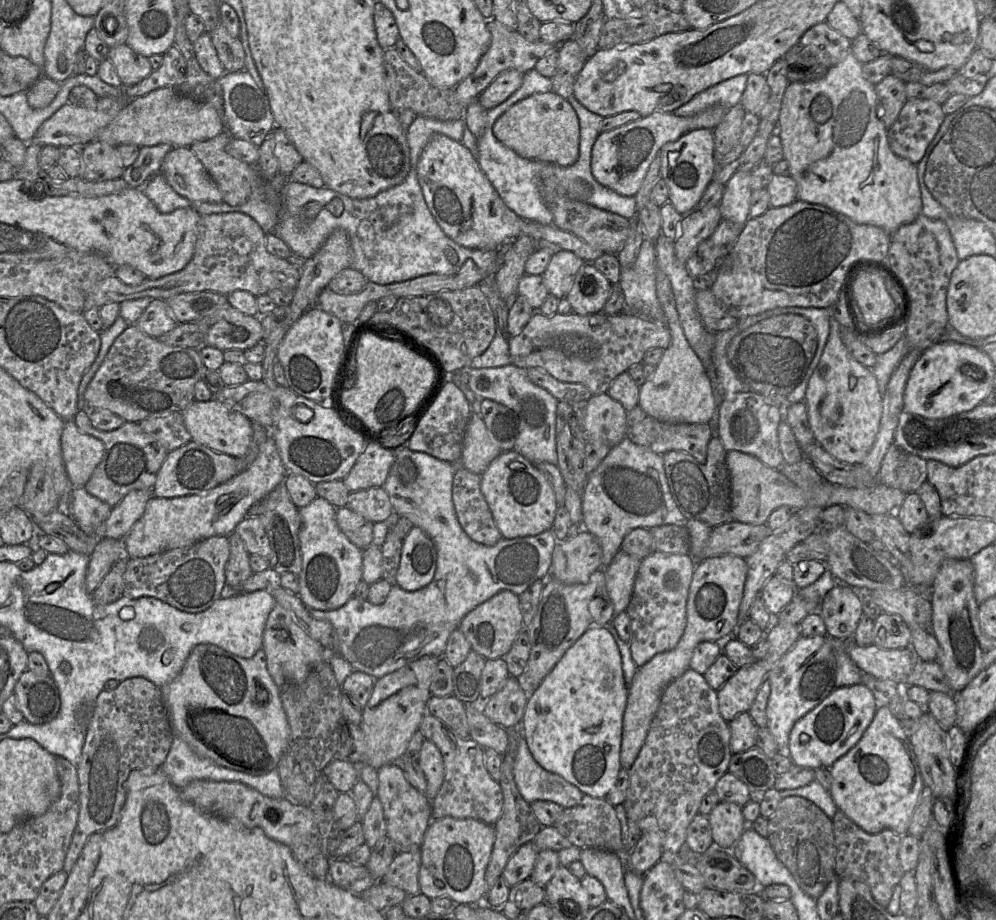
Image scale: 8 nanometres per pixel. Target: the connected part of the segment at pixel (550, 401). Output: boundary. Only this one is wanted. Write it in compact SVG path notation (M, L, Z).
M513 364L501 367L470 368L467 384L475 395L513 410L519 419L519 434L514 449L532 463L558 463L556 451L556 410L558 400L546 389L529 380L526 369Z

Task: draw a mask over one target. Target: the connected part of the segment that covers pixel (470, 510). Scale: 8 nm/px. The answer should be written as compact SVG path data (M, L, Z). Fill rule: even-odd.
M462 466L456 467L452 501L461 527L473 541L493 546L502 539L502 534L481 492L481 475Z

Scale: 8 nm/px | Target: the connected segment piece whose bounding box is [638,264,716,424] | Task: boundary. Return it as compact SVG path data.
M657 264L656 294L665 315L665 325L670 332L670 343L656 366L653 376L639 388L641 409L656 420L667 423L709 423L716 412L712 382L706 369L691 348L679 321L676 303L667 275Z

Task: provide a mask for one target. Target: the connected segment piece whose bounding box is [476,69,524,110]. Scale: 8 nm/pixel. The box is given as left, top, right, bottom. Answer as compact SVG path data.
M510 69L499 74L476 100L490 110L511 96L522 84L524 73Z

